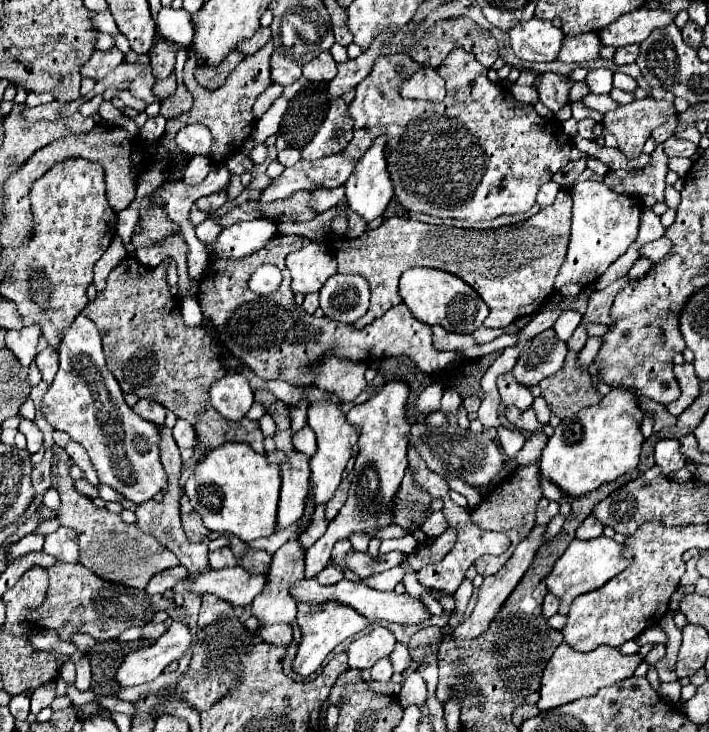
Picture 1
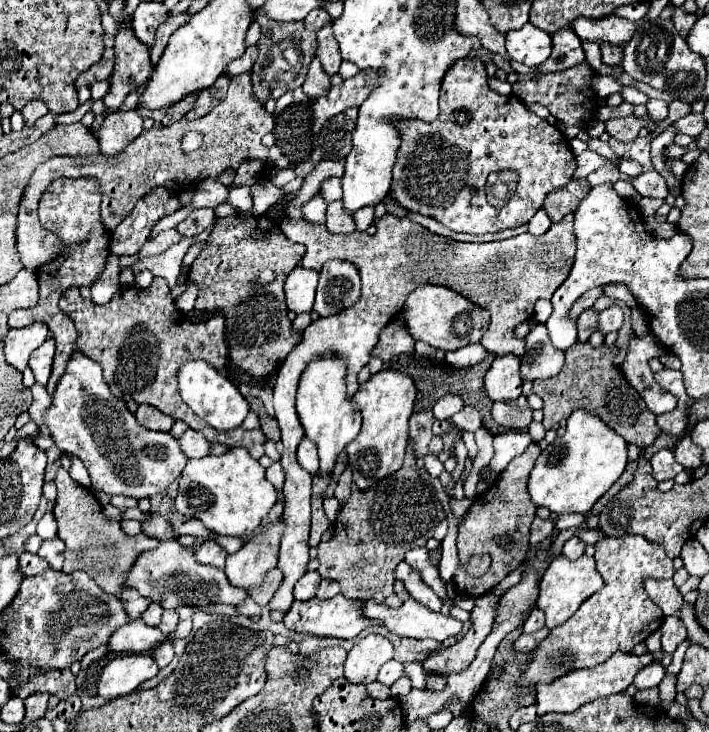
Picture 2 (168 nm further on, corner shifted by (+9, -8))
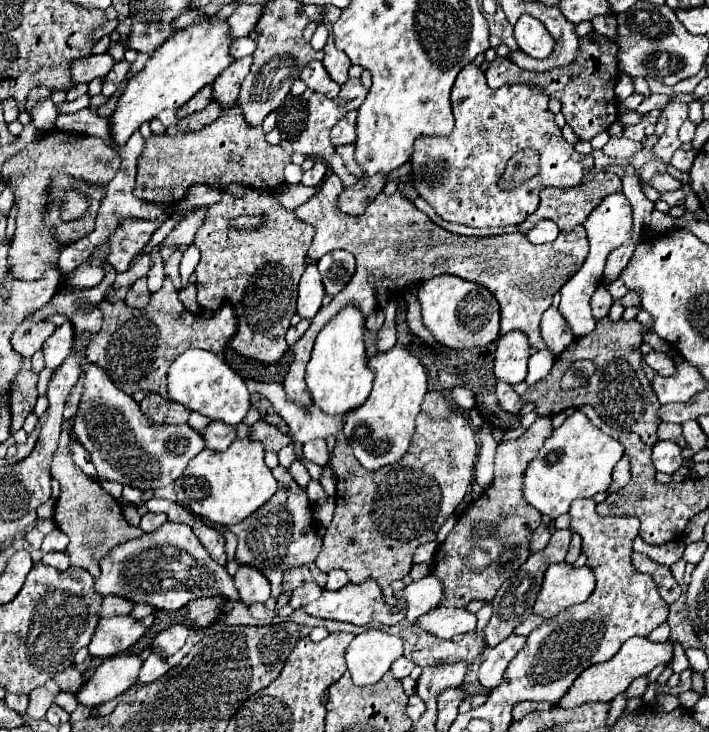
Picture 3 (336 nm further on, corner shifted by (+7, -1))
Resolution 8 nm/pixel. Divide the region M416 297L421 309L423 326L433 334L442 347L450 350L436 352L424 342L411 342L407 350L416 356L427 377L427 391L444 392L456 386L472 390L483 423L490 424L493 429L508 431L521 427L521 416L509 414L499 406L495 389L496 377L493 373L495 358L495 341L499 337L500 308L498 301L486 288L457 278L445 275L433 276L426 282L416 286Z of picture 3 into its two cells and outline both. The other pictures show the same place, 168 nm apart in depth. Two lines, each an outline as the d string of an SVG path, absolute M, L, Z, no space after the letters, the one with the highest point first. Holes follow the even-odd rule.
M445 275L433 276L416 286L423 326L433 334L442 347L463 350L484 347L499 337L500 308L498 301L486 288Z
M411 342L407 345L407 350L416 356L423 368L425 368L427 377L427 391L444 392L451 390L456 386L463 386L472 390L476 401L475 408L478 408L483 423L490 424L493 429L508 431L521 427L521 416L509 414L499 406L495 389L497 385L496 377L493 373L493 364L495 358L495 342L491 342L484 347L474 347L463 350L450 349L444 353L436 352L435 347L431 347L424 342Z

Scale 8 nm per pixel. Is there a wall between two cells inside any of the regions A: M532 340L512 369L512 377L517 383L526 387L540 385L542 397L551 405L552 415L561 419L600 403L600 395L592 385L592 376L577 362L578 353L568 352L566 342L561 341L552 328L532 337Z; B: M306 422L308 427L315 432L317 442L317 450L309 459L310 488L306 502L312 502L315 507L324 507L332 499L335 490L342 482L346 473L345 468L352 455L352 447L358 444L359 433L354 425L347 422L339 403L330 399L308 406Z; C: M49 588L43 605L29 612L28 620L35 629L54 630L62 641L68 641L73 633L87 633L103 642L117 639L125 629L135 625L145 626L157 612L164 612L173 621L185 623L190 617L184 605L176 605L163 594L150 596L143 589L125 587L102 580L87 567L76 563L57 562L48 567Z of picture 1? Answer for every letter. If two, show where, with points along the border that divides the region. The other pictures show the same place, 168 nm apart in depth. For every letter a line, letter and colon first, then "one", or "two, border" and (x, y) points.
A: two, border (567, 351), (562, 367), (553, 374), (546, 376), (540, 384)
B: one
C: one

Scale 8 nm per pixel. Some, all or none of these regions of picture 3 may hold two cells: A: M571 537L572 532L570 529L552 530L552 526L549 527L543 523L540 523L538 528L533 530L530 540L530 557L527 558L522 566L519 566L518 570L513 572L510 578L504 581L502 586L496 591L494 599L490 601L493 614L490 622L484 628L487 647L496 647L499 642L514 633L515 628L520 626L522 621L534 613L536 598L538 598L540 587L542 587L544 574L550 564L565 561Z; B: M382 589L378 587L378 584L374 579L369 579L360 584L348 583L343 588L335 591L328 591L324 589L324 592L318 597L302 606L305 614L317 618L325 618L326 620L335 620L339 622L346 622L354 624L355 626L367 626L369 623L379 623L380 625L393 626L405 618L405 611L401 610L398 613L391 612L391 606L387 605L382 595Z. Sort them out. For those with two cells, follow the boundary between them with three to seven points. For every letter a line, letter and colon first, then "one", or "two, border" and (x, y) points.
A: two, border (552, 530), (547, 543), (538, 551), (531, 553)
B: one

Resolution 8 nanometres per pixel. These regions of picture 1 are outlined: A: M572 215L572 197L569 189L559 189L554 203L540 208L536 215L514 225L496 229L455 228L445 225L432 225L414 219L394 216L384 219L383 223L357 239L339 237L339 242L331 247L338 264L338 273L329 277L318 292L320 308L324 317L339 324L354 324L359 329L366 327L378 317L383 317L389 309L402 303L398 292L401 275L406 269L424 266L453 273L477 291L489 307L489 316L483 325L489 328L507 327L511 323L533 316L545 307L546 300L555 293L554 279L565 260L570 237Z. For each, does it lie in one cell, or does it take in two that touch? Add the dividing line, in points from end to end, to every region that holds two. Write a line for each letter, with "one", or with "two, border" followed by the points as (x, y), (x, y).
A: two, border (339, 271), (360, 274), (369, 285), (369, 306), (354, 324)

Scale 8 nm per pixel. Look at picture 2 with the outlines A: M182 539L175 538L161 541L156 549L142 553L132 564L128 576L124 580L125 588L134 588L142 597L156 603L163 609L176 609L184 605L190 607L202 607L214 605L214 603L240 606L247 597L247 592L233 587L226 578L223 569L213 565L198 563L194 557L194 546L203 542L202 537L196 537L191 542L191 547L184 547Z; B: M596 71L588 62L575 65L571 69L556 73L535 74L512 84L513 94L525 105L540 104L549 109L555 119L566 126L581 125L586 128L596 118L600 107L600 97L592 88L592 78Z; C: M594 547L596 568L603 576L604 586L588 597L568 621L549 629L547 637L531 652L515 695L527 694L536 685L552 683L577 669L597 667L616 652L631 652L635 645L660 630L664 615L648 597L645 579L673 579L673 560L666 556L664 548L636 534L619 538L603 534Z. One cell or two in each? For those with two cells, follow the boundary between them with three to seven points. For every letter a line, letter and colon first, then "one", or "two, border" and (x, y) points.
A: one
B: one
C: one

